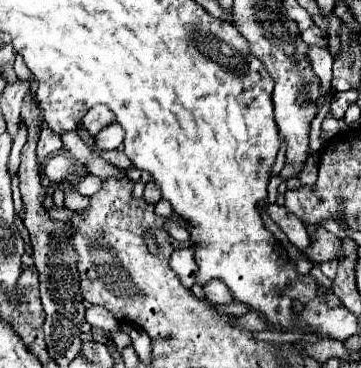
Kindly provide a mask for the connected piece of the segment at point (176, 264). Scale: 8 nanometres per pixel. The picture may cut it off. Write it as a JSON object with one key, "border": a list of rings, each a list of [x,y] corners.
{"border":[[[184,247],[184,249],[176,249],[172,253],[172,259],[170,259],[170,267],[178,273],[182,285],[186,289],[190,289],[194,285],[194,279],[198,272],[198,266],[194,259],[193,247]]]}

